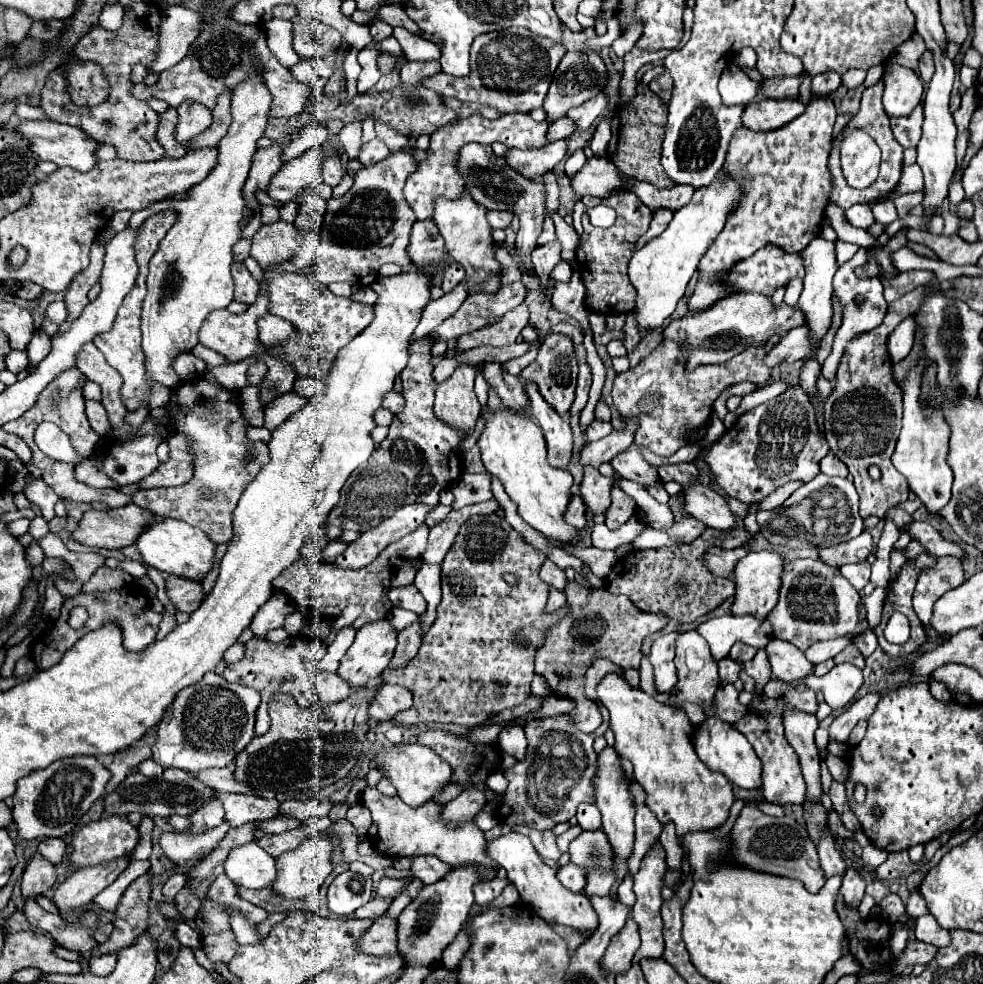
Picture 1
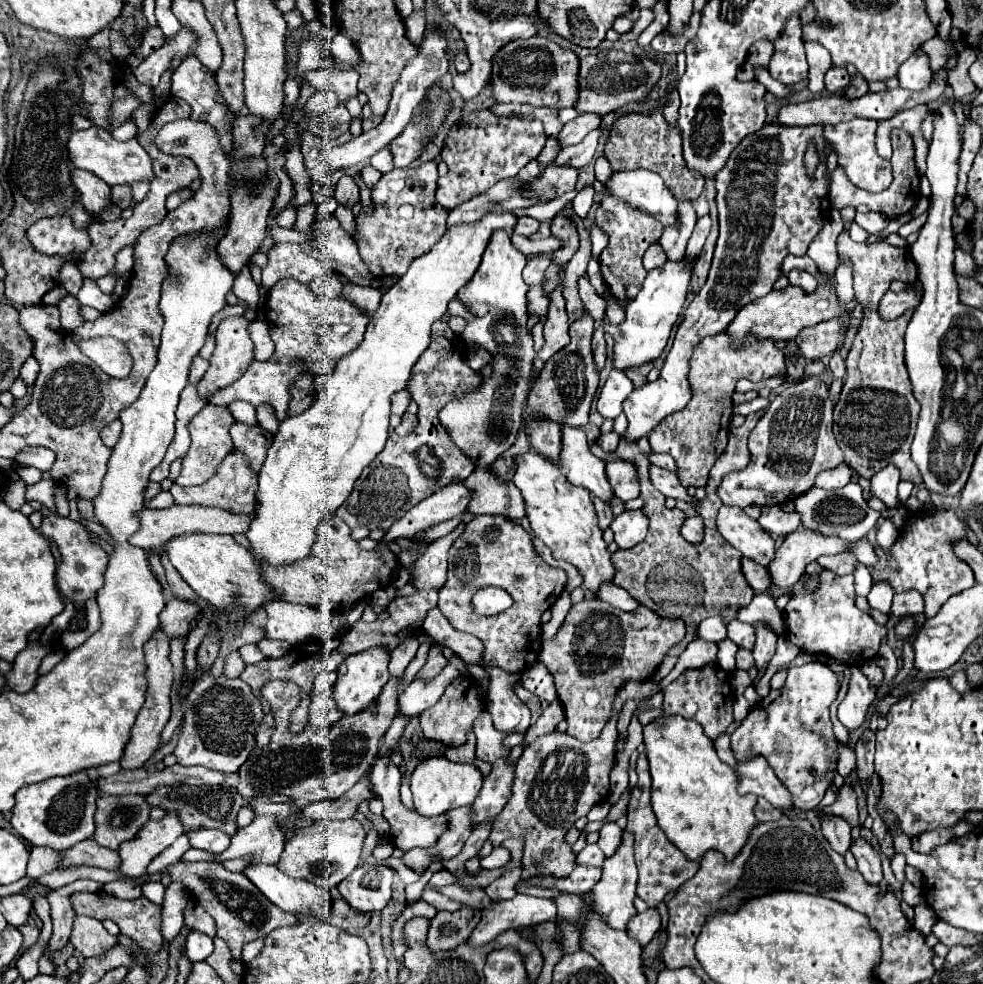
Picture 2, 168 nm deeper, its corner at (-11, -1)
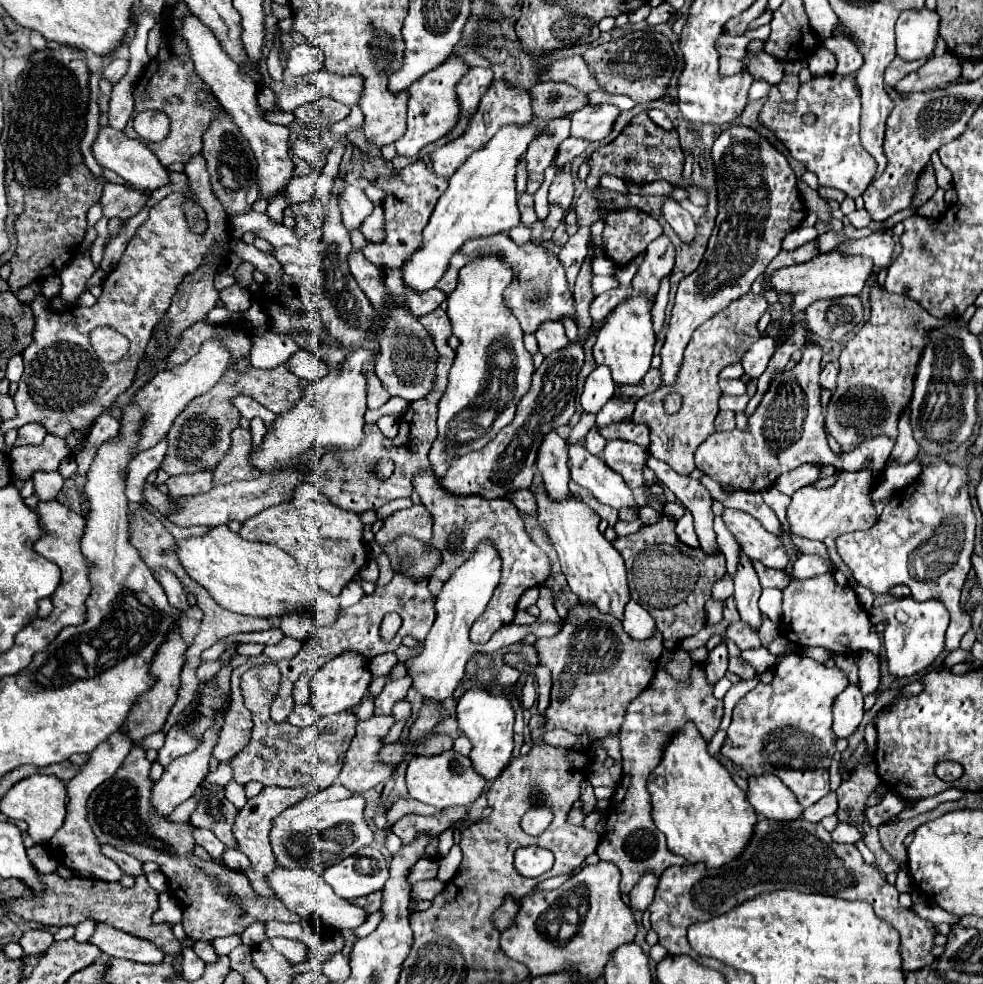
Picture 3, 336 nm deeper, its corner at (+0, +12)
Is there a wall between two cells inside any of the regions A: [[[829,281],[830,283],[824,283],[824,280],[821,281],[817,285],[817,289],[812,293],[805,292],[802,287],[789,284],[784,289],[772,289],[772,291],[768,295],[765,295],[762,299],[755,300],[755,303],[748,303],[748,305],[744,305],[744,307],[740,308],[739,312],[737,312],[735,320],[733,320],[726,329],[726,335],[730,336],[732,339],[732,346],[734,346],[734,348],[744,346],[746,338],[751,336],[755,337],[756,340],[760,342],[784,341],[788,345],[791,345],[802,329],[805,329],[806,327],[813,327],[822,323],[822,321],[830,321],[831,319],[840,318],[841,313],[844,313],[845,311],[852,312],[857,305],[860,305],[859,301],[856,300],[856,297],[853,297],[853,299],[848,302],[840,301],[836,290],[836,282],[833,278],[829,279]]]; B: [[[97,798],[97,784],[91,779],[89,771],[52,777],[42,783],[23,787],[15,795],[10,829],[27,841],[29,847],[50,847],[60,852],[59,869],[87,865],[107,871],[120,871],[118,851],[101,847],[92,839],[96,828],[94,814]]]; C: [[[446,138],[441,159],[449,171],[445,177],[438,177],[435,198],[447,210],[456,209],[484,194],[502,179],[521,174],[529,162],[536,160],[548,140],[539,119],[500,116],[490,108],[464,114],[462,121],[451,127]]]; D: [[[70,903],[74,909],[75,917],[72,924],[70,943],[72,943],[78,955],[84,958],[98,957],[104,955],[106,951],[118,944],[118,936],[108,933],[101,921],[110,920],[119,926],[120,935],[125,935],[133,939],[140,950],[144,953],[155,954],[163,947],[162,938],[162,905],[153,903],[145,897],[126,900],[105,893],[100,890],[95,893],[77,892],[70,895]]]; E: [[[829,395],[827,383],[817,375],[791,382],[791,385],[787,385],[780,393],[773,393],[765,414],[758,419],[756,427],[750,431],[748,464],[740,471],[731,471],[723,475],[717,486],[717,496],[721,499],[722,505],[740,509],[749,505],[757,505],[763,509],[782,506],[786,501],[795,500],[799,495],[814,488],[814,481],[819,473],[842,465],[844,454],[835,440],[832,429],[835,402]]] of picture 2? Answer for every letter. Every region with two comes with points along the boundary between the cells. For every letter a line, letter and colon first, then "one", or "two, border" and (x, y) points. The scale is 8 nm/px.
A: one
B: two, border (91, 838), (80, 840), (60, 852)
C: one
D: two, border (75, 916), (91, 916), (100, 921)
E: one

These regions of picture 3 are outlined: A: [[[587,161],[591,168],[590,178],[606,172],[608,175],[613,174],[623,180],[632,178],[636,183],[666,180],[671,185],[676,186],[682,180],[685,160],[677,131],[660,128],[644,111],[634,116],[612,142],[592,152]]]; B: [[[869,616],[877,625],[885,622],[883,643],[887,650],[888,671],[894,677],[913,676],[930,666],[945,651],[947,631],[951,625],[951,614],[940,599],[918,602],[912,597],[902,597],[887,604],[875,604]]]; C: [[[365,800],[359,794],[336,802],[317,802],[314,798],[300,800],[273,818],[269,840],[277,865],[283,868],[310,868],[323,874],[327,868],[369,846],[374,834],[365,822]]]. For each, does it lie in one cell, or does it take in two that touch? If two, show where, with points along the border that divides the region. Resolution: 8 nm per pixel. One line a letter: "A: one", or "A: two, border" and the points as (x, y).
A: one
B: one
C: one

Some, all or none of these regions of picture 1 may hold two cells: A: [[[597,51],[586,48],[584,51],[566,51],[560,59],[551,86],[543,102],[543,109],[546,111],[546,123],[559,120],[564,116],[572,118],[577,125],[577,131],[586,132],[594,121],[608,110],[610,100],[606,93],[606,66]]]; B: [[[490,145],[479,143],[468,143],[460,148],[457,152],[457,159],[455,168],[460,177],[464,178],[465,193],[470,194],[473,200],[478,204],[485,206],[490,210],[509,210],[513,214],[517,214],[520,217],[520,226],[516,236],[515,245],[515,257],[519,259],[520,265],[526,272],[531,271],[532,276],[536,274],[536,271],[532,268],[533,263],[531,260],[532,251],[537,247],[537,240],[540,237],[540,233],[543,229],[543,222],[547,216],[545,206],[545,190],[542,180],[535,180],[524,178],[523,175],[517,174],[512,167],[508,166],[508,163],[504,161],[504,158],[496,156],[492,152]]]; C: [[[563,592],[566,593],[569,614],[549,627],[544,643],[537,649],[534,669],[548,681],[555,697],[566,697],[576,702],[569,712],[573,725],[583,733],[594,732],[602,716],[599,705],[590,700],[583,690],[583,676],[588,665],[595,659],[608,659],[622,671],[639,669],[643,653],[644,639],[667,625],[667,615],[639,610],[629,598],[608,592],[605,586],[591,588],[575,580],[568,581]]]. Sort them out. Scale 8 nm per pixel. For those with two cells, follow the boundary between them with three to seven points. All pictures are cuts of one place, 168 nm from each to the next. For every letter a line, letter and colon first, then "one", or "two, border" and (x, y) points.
A: two, border (604, 90), (602, 89), (592, 97), (575, 105), (567, 115)
B: one
C: one

